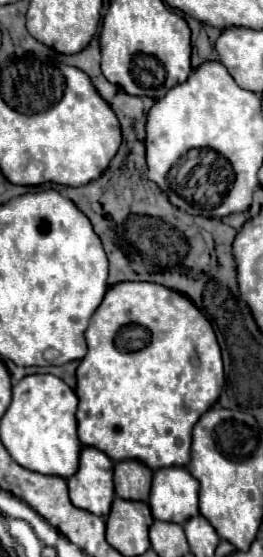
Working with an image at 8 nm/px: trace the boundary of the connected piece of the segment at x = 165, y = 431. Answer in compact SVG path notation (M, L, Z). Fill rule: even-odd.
M119 282L107 290L101 306L91 316L89 328L85 330L85 340L87 340L89 352L85 354L85 358L77 366L77 388L75 388L77 398L79 398L79 410L77 410L79 440L85 446L93 446L93 448L109 454L109 458L113 458L115 462L139 460L145 466L149 466L151 470L157 470L161 466L187 466L189 464L189 448L191 448L191 430L193 430L197 418L217 402L221 388L225 384L221 350L219 350L217 338L215 338L215 332L213 332L213 326L209 324L209 320L193 306L193 302L187 296L183 296L167 286L153 284L153 282Z

